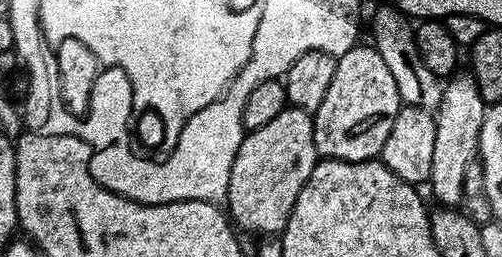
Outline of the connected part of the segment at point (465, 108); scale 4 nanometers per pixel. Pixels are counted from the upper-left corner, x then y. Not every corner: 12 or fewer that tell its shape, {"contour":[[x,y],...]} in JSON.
{"contour":[[471,71],[447,77],[434,110],[427,181],[437,205],[463,201],[485,111]]}

